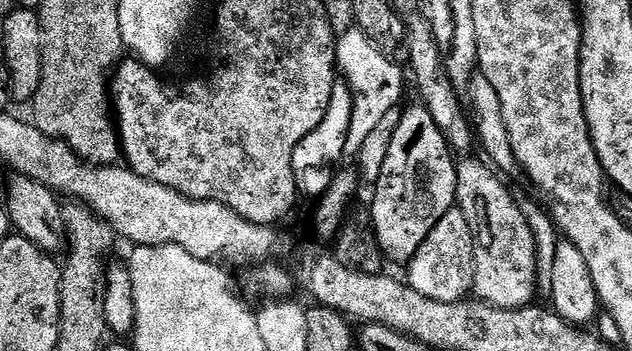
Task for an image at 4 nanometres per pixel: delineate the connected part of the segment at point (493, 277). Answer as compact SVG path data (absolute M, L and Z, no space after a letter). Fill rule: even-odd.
M480 167L476 175L461 178L458 188L458 195L461 200L469 199L477 203L484 212L478 219L478 242L476 244L476 285L475 294L483 302L494 307L526 307L533 302L532 299L538 290L537 263L536 263L536 242L530 234L530 228L526 217L520 212L517 203L517 196L508 192L508 187L496 175L491 175L486 168Z

